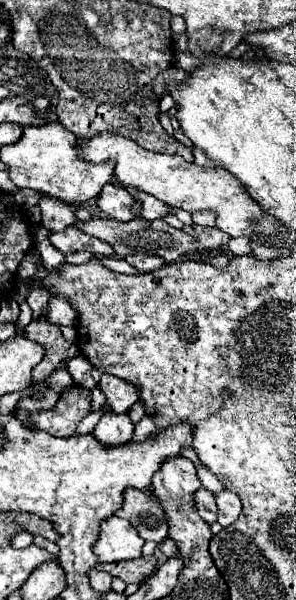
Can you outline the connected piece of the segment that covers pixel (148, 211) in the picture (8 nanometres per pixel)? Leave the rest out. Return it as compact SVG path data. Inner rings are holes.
M124 186L130 194L141 194L137 196L137 200L143 202L143 208L141 208L141 218L149 218L149 220L157 220L157 218L163 218L165 214L169 214L171 210L155 196L141 192L131 186ZM145 194L145 196L143 196Z

